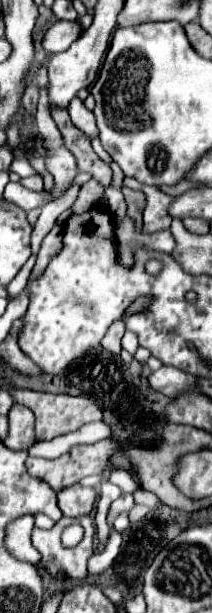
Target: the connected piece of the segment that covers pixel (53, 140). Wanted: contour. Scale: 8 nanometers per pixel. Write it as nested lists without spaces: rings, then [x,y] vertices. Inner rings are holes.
[[[47,87],[41,89],[35,121],[37,121],[37,131],[43,135],[43,147],[47,149],[47,171],[55,179],[55,189],[51,193],[53,195],[61,195],[79,171],[77,171],[75,157],[63,145],[61,133],[57,131],[57,125],[51,119],[49,105],[47,105],[47,101],[49,101],[47,95],[49,95]]]

